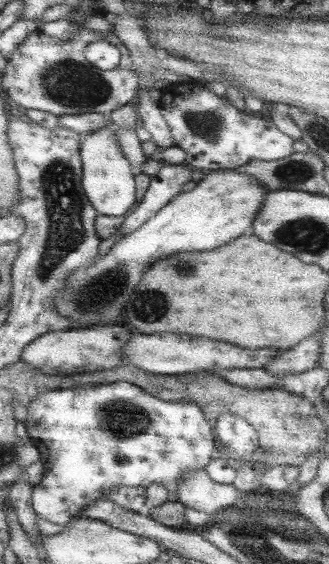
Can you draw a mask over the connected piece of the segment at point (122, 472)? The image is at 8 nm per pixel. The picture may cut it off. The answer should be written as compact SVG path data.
M126 381L71 387L70 389L66 388L41 393L28 406L25 427L29 438L38 439L46 446L46 457L43 457L44 463L46 463L45 476L33 493L34 509L40 518L62 526L65 526L66 523L68 524L76 513L92 503L104 500L108 492L120 486L147 488L149 485L157 483L168 489L171 501L176 501L177 495L179 495L179 481L182 477L185 477L189 471L197 471L197 469L206 470L213 460L212 453L216 453L216 447L218 446L216 441L214 441L214 431L212 431L210 421L208 421L203 409L196 405L194 401L164 401L163 398L148 393L147 390L142 389L139 385L126 383Z

